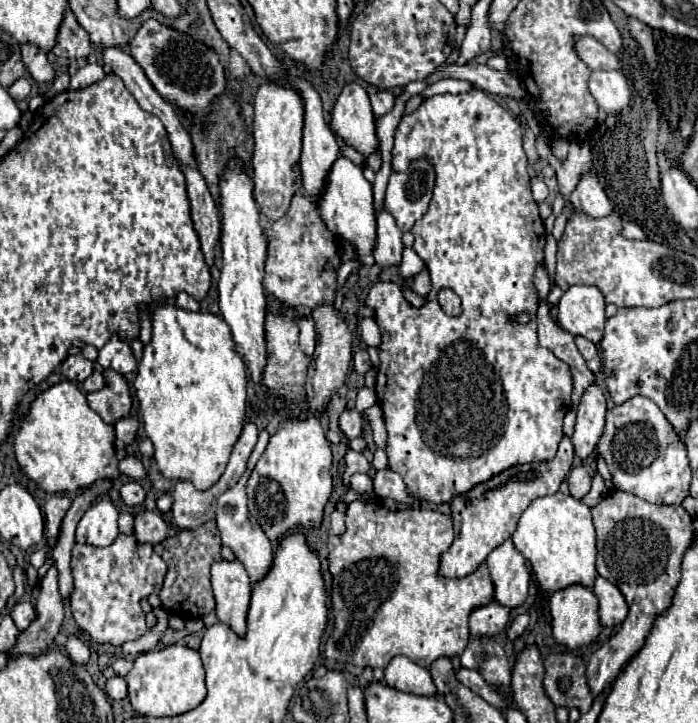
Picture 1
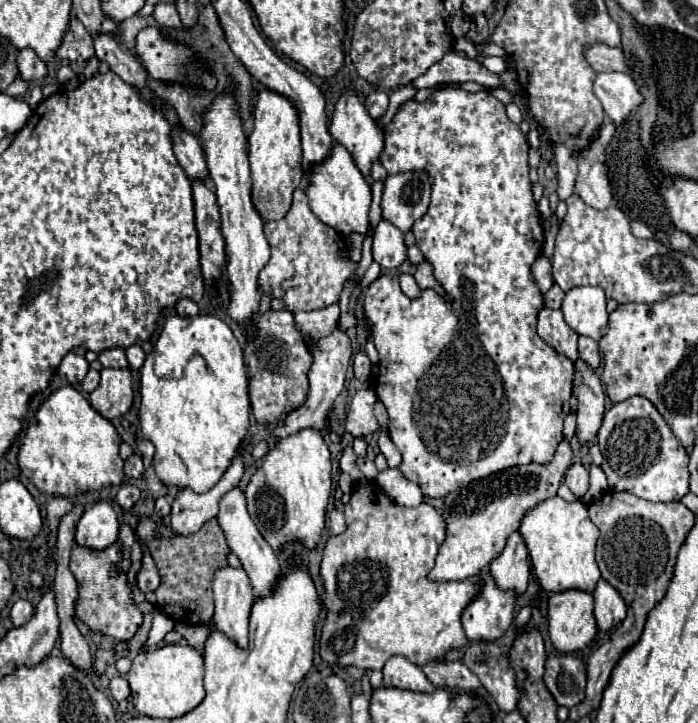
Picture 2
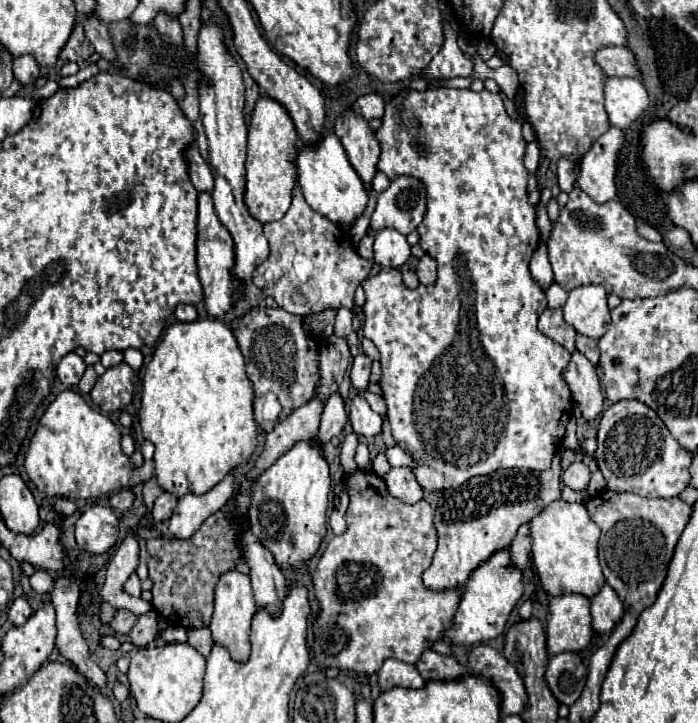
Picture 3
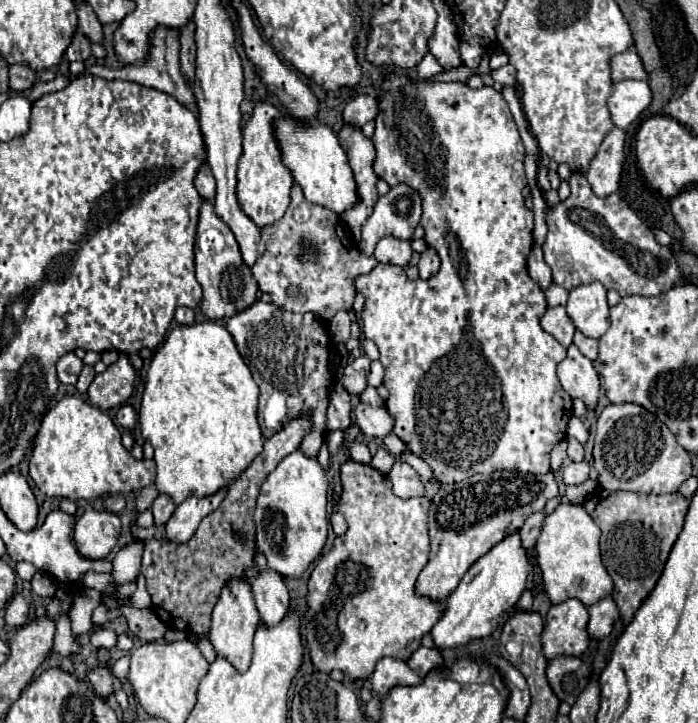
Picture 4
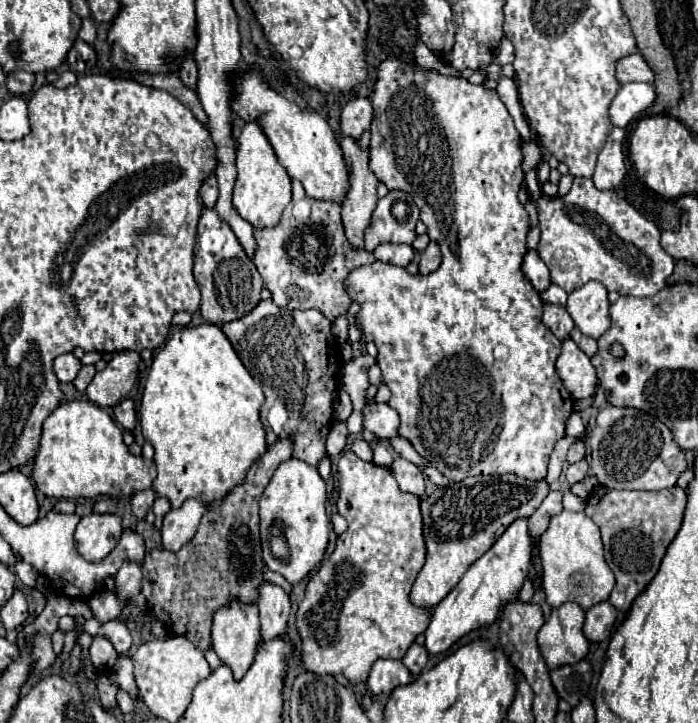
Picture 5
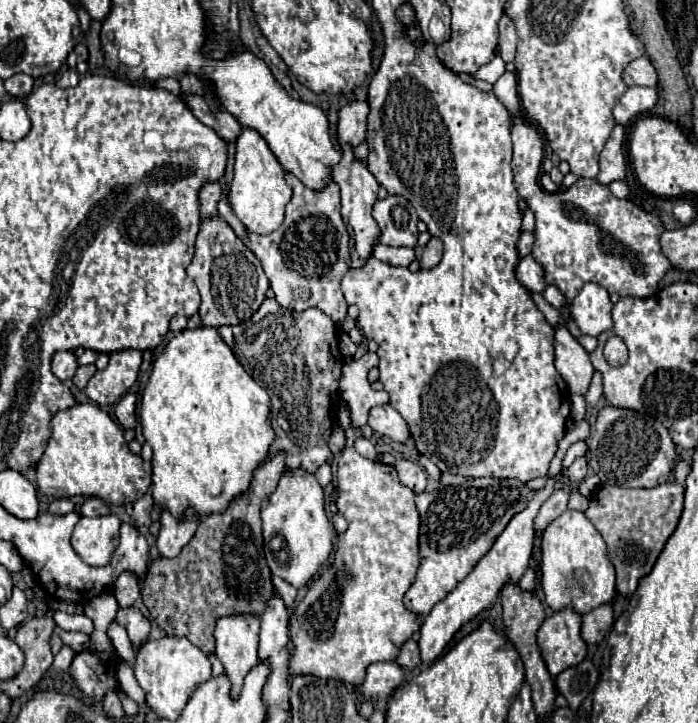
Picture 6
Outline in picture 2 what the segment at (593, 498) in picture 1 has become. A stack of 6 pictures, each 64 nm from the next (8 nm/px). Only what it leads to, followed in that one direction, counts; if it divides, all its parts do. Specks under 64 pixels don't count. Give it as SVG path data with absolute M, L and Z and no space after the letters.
M590 466L590 488L588 488L588 492L582 496L582 500L586 502L586 504L590 504L592 500L600 500L600 496L602 496L602 492L606 492L608 490L608 482L606 482L606 476L604 476L604 472L598 468L598 466Z

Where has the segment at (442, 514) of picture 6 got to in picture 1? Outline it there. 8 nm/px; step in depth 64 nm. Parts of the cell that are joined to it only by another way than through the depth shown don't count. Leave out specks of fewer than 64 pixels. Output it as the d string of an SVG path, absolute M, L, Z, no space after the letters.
M564 436L564 440L558 446L558 452L548 462L532 462L522 466L512 466L490 480L474 486L472 490L458 494L450 500L450 518L454 524L454 542L440 558L438 574L444 578L464 578L472 574L486 558L488 554L498 548L506 538L510 538L516 530L516 520L520 518L520 512L528 508L528 504L540 496L556 494L562 480L572 470L574 462L574 446L570 438Z

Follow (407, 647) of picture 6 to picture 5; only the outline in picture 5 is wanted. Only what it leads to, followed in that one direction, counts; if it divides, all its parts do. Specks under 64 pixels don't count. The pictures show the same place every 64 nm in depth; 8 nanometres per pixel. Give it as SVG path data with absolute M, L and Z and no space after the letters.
M414 642L414 644L408 648L406 656L402 658L402 664L404 664L414 676L418 676L418 674L422 672L422 668L428 664L428 654L426 654L426 650L424 650L420 644Z

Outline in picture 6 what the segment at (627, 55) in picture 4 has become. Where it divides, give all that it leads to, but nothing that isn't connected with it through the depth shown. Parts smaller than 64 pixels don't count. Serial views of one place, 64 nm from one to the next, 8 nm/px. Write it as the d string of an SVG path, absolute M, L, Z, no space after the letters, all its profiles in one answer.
M648 56L636 58L628 68L624 70L624 82L628 86L656 86L658 84L658 74Z

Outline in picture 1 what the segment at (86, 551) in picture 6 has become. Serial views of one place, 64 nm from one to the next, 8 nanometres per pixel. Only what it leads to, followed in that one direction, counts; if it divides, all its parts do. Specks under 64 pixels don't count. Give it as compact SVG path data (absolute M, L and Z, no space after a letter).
M104 498L94 502L76 528L76 542L90 546L110 546L118 536L118 510Z

